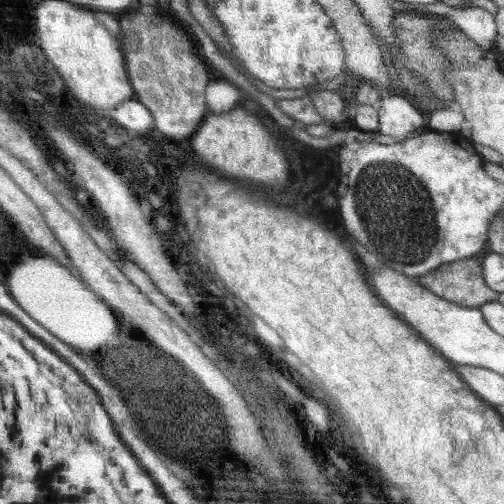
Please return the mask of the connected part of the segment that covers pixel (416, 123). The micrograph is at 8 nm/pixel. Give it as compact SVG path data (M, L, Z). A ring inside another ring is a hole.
M385 94L380 100L378 134L406 142L409 132L419 132L424 125L424 114L399 94Z

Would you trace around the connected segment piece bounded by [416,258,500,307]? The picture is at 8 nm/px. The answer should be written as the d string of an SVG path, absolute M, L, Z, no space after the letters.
M472 258L440 265L416 281L448 302L465 307L481 307L500 296L500 292L492 290L483 279L482 262Z

